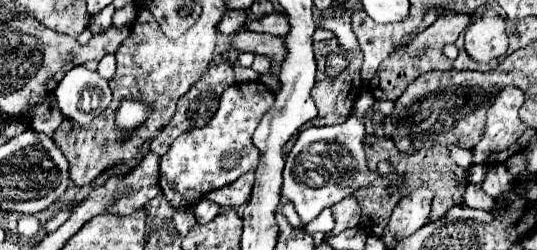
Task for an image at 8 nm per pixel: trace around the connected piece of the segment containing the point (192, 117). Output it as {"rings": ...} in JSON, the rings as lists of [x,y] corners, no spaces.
{"rings":[[[221,62],[221,64],[213,64],[197,84],[191,86],[191,90],[179,98],[177,102],[177,110],[175,110],[175,116],[173,120],[169,122],[169,126],[165,130],[161,130],[153,140],[151,140],[151,152],[157,154],[157,156],[163,156],[169,146],[175,142],[177,136],[181,136],[183,132],[187,130],[193,130],[193,128],[201,128],[205,126],[213,114],[217,112],[217,106],[219,106],[219,100],[221,100],[221,94],[225,88],[229,88],[231,84],[235,84],[235,74],[233,74],[233,66],[229,62]]]}

